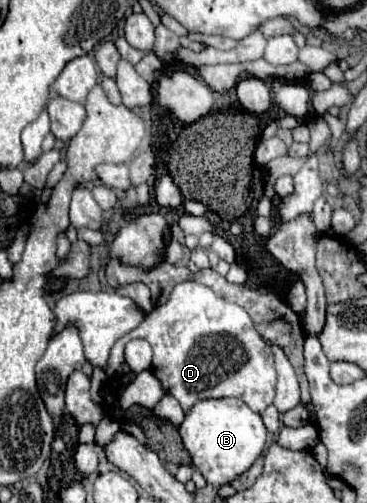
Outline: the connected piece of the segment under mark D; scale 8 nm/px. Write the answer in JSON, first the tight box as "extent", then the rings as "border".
{"extent":[125,281,277,413],"border":[[[185,281],[175,285],[167,303],[155,307],[137,329],[125,335],[125,339],[135,339],[135,337],[147,339],[151,343],[153,347],[151,371],[161,381],[165,393],[173,395],[181,403],[185,413],[193,407],[195,401],[211,399],[211,397],[243,399],[255,413],[263,413],[265,407],[273,403],[277,373],[273,365],[271,347],[257,333],[253,319],[247,315],[243,307],[229,303],[225,299],[219,299],[215,291],[211,291],[209,287],[203,287],[197,281]]]}

